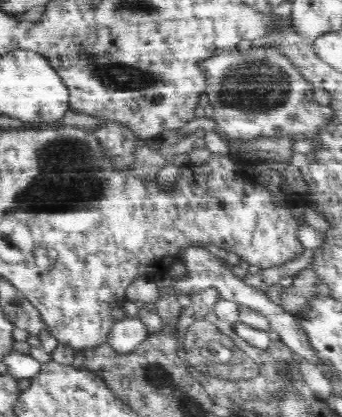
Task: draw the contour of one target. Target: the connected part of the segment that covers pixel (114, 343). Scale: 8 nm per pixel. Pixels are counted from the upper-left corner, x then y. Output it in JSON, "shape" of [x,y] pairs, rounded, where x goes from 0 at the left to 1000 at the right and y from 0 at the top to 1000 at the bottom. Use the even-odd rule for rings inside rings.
{"shape":[[[404,758],[336,770],[316,801],[313,823],[342,844],[392,842],[430,808],[430,784]]]}

